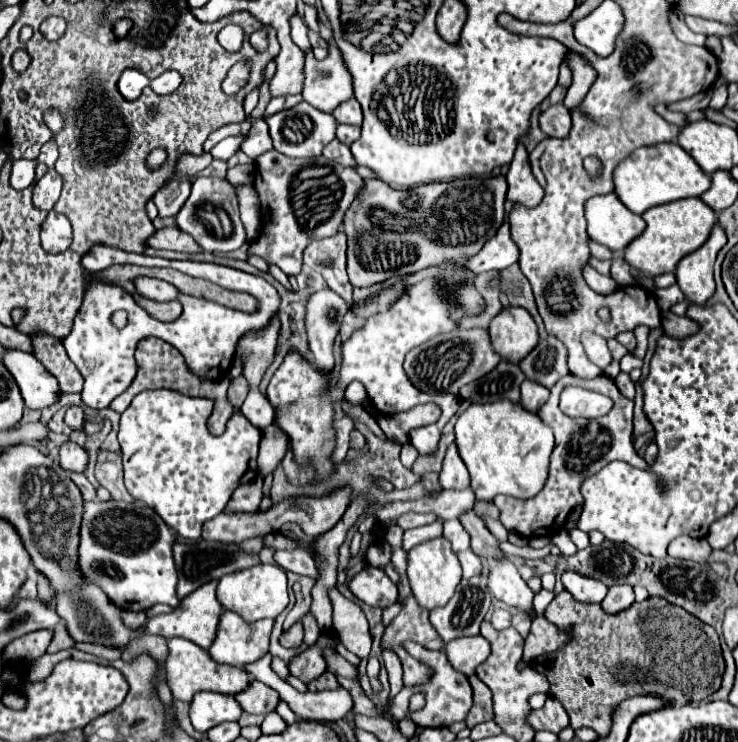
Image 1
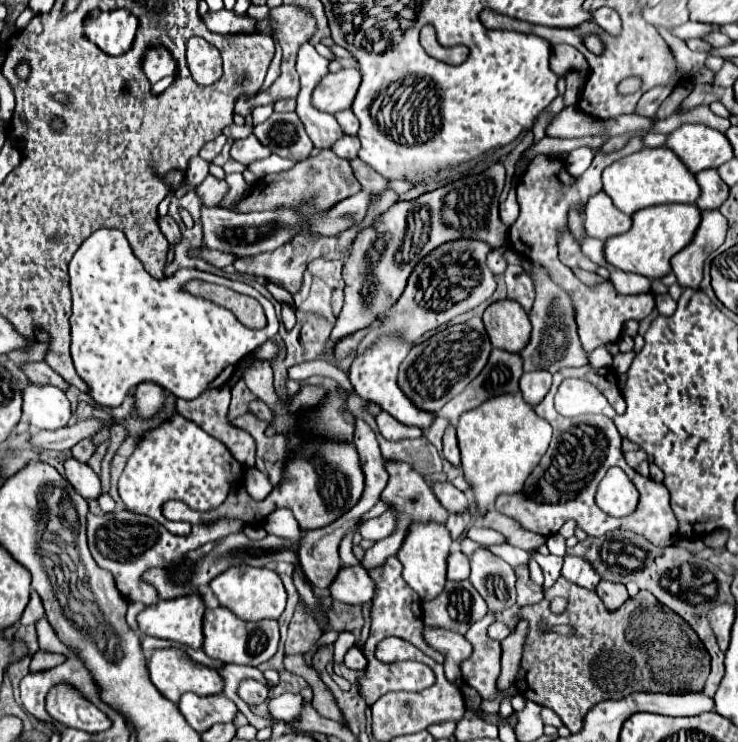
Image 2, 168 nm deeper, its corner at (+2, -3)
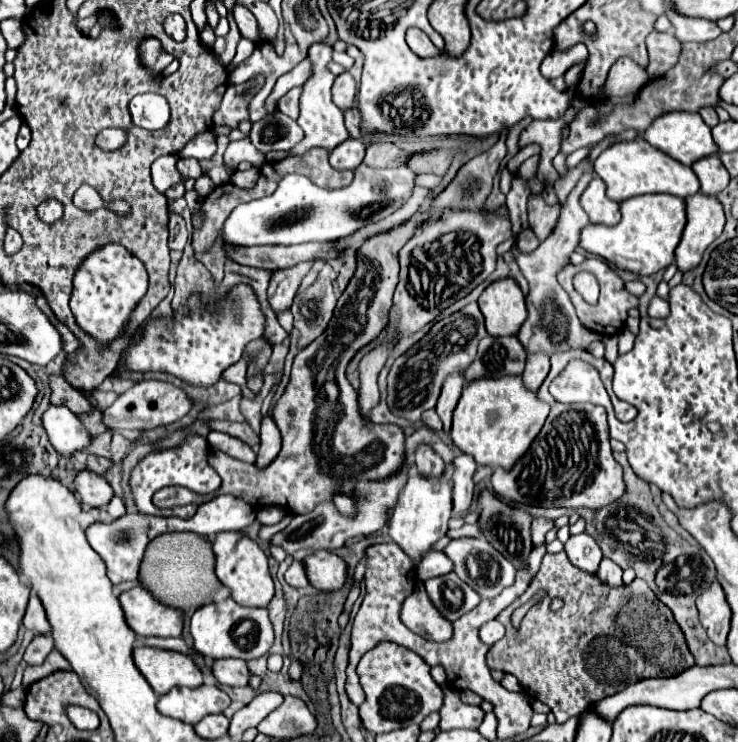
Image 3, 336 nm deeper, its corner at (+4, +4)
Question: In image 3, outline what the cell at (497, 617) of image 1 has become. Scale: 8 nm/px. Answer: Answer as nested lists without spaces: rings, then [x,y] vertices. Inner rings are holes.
[[[490,620],[480,628],[480,640],[488,646],[496,644],[504,636],[504,626],[498,620]]]

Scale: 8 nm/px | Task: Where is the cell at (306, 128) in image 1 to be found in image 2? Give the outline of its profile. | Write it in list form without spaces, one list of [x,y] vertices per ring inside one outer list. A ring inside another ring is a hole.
[[[294,111],[270,115],[268,121],[254,127],[254,135],[272,153],[290,161],[304,161],[314,149],[300,117]]]

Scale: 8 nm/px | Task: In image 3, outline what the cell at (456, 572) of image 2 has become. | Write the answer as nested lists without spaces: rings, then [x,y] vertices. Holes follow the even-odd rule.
[[[426,552],[426,556],[422,556],[422,564],[418,564],[416,568],[416,576],[420,580],[428,580],[434,576],[442,576],[452,572],[452,562],[446,558],[444,552]]]

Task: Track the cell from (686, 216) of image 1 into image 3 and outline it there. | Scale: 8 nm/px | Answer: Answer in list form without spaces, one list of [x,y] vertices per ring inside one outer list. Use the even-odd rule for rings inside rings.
[[[642,194],[622,202],[620,214],[622,218],[616,226],[588,224],[582,228],[580,246],[594,256],[602,256],[616,268],[638,276],[652,276],[668,268],[674,262],[674,248],[686,226],[684,200],[674,198],[672,194]]]

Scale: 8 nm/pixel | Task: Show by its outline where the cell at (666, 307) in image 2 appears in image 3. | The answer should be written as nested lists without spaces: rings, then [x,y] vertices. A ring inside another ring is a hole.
[[[652,298],[652,302],[650,302],[650,306],[648,306],[648,316],[650,318],[666,318],[666,316],[670,316],[670,306],[668,306],[668,302],[666,300],[662,300],[662,298]]]

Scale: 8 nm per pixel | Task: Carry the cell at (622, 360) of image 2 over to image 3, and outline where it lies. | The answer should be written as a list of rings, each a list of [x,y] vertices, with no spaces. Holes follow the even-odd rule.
[[[620,330],[618,332],[618,346],[620,346],[620,354],[626,354],[626,352],[630,352],[632,350],[632,346],[634,346],[634,334],[630,332],[630,330]]]

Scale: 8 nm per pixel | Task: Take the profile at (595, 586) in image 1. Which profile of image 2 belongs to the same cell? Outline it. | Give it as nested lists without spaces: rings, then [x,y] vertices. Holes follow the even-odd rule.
[[[564,557],[564,567],[562,567],[562,577],[570,579],[570,583],[576,583],[578,587],[590,589],[594,591],[600,577],[598,573],[592,569],[592,565],[582,559],[582,557]]]

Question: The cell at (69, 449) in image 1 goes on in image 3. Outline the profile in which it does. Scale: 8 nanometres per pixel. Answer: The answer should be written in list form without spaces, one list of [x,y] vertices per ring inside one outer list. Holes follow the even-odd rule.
[[[90,470],[80,472],[76,476],[74,484],[76,484],[76,492],[78,492],[82,504],[90,506],[90,508],[104,508],[114,496],[114,492],[112,492],[110,484],[106,482],[106,478],[98,476]]]

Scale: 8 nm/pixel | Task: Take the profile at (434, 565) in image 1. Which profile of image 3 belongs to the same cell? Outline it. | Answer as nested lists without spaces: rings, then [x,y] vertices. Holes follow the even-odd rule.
[[[446,464],[446,472],[442,476],[410,476],[402,492],[398,494],[398,502],[388,520],[388,536],[408,554],[414,564],[418,564],[420,556],[430,550],[434,542],[444,538],[448,530],[448,520],[452,516],[452,474],[454,464]]]

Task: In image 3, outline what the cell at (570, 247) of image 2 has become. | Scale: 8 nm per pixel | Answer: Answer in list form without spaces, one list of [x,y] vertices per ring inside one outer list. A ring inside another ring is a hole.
[[[540,196],[528,198],[528,222],[530,228],[536,232],[536,236],[542,240],[548,238],[554,224],[558,222],[560,206],[548,206]]]

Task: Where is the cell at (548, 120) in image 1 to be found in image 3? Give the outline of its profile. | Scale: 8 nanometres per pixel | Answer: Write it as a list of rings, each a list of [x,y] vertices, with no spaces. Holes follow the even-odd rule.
[[[576,44],[574,48],[566,50],[566,52],[550,52],[542,66],[540,66],[540,72],[542,74],[564,74],[572,64],[576,62],[582,62],[586,58],[586,44]]]

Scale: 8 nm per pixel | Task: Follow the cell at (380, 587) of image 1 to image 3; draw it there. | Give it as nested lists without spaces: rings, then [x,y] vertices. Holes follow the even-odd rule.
[[[328,550],[314,552],[302,560],[310,586],[316,590],[340,590],[346,582],[346,562]]]

